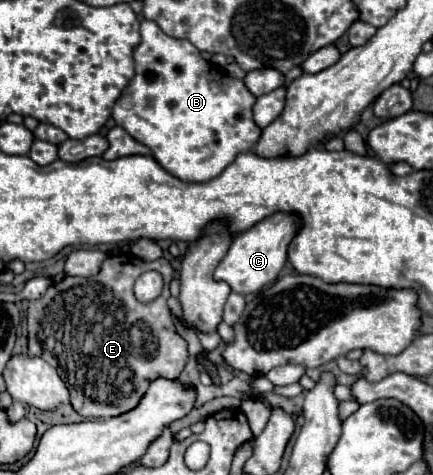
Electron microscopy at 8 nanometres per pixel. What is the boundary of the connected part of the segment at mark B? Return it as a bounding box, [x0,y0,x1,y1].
[112,20,262,182]

